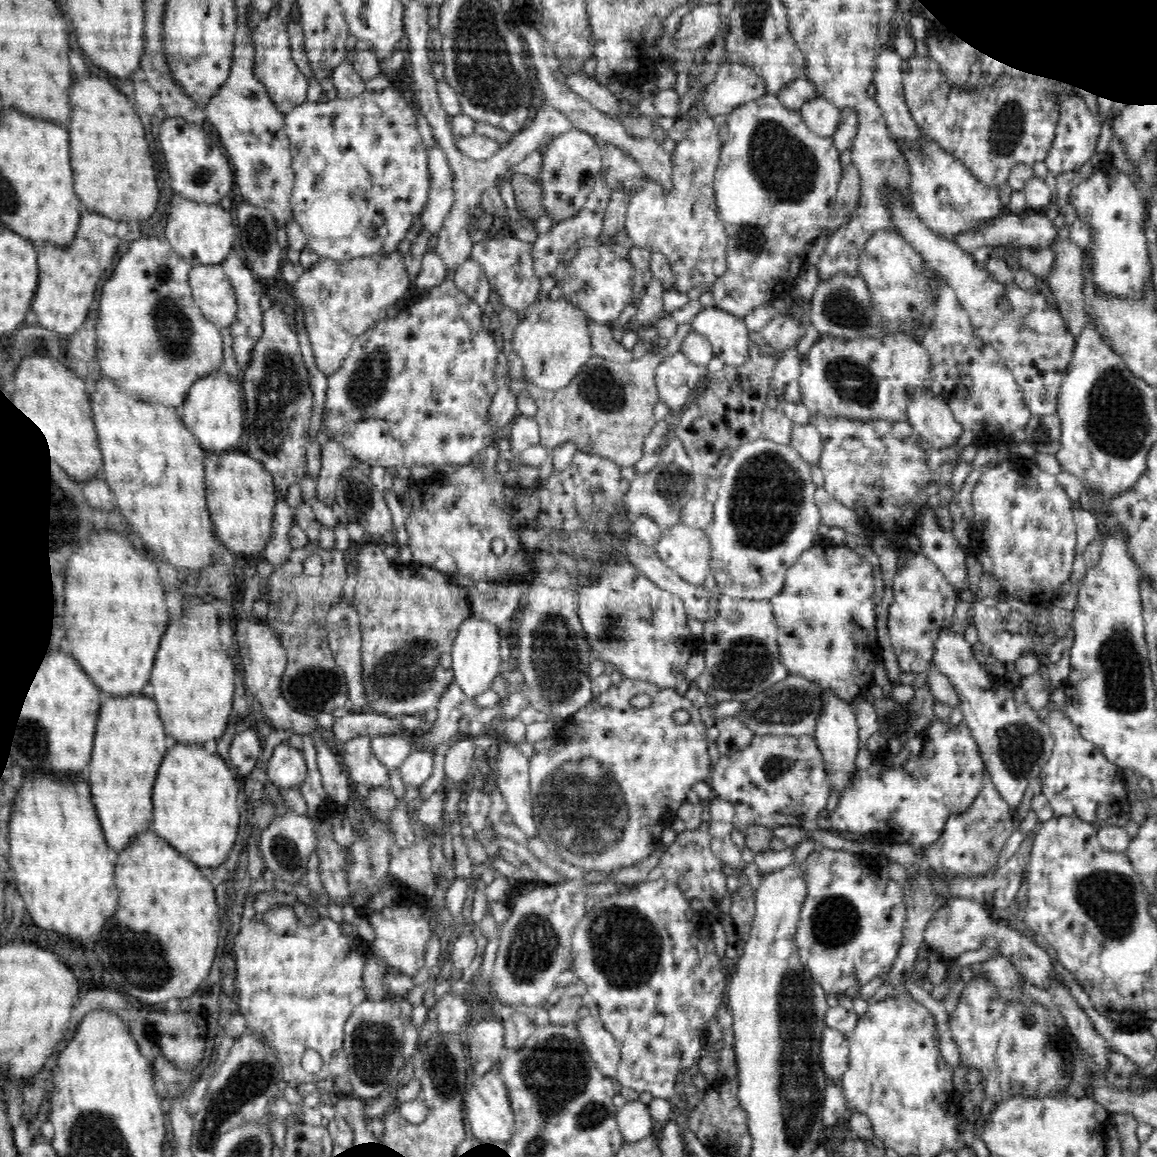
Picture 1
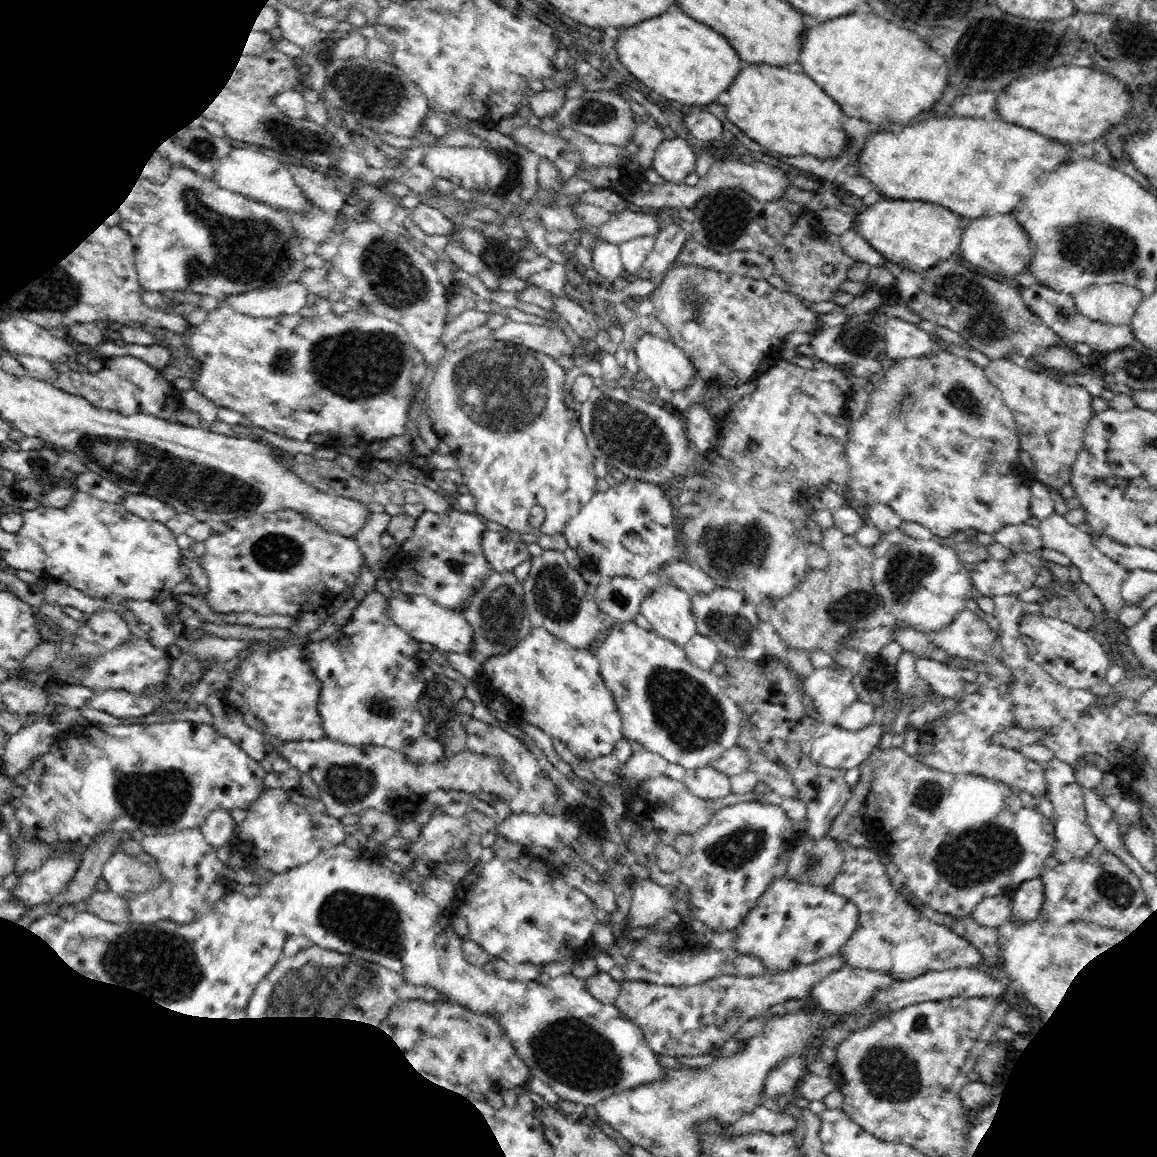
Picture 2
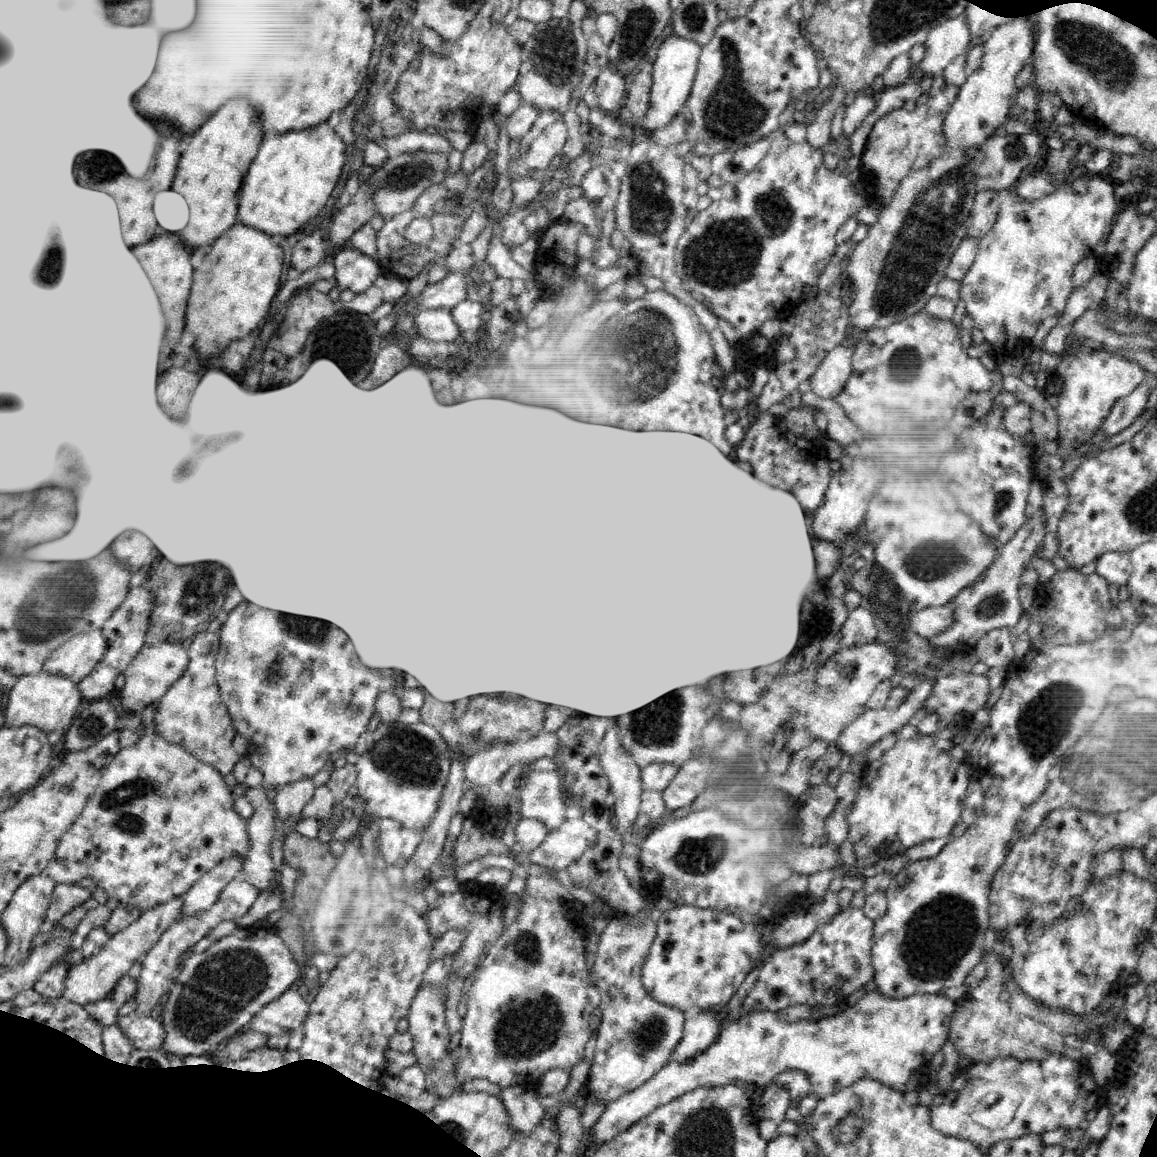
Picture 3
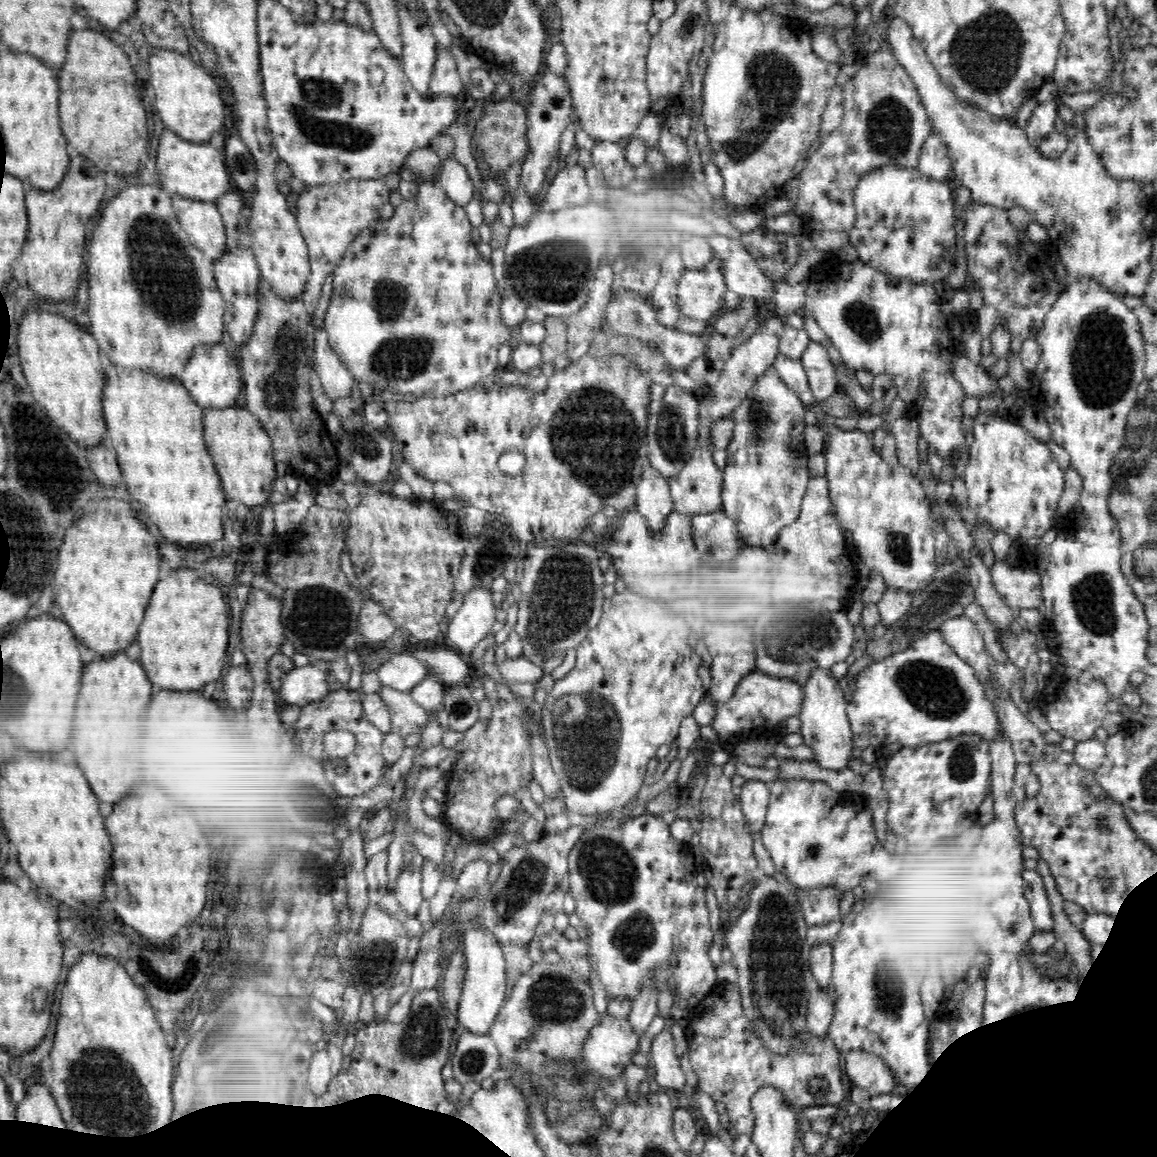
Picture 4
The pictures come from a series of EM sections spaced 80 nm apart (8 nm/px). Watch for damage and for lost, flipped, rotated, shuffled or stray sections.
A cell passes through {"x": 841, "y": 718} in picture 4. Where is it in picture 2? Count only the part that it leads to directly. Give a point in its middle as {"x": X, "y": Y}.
{"x": 445, "y": 630}

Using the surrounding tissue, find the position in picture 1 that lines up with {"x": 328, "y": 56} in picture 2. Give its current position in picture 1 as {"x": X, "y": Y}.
{"x": 361, "y": 1095}

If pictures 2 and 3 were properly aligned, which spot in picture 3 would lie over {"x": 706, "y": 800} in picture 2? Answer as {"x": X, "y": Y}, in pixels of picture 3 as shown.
{"x": 690, "y": 797}

